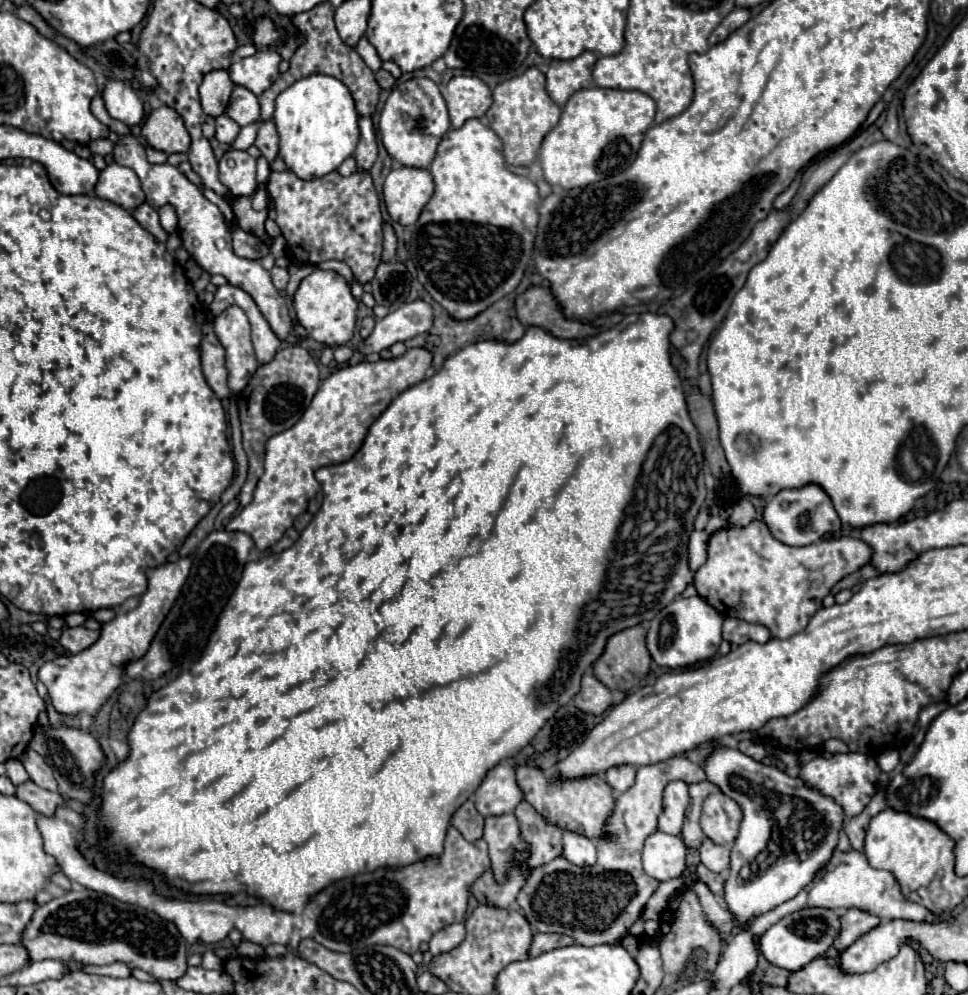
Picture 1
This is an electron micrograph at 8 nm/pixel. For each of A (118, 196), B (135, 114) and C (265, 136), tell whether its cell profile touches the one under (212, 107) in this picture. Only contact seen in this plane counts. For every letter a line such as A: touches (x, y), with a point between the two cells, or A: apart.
A: apart
B: apart
C: apart

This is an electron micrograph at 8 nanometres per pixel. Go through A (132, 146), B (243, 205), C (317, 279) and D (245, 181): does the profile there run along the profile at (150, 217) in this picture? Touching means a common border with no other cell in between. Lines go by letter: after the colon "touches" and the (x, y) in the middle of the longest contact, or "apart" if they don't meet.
A: touches (151, 205)
B: apart
C: apart
D: apart

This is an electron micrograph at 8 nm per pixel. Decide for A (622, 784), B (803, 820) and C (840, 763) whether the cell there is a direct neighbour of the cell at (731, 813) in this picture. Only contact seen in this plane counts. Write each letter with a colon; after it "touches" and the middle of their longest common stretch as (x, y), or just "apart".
A: apart
B: touches (741, 812)
C: apart

